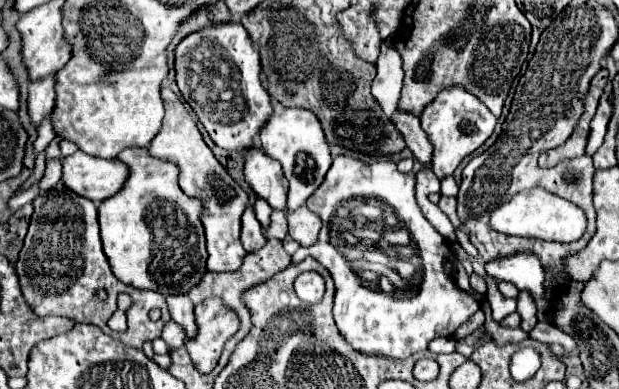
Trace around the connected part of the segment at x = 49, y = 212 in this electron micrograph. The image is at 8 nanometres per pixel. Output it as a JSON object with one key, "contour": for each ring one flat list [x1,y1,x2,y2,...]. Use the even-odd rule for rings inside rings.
{"contour":[[62,182,54,188,42,192,34,200,34,214,30,218,30,228,24,240,24,248,20,250,20,258,16,262,16,272,20,276,20,288,26,302,38,316,66,316,76,322,96,324,112,338,132,346,142,348,146,340,160,338,164,324,170,320,166,298,152,290,136,290,132,286,122,284,110,270,108,258,102,252,100,234,98,234,98,206,84,196,74,194],[106,290,108,298,98,300,96,292],[120,292,128,292,132,296,132,306,126,310,128,328,126,332,114,332,108,328,110,316,116,312,116,296],[152,308,162,310,162,318,152,322,148,312]]}

